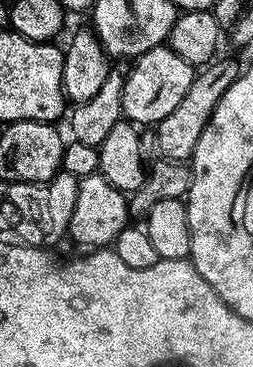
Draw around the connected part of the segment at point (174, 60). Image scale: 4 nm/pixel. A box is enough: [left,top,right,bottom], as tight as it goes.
[121,43,197,126]

